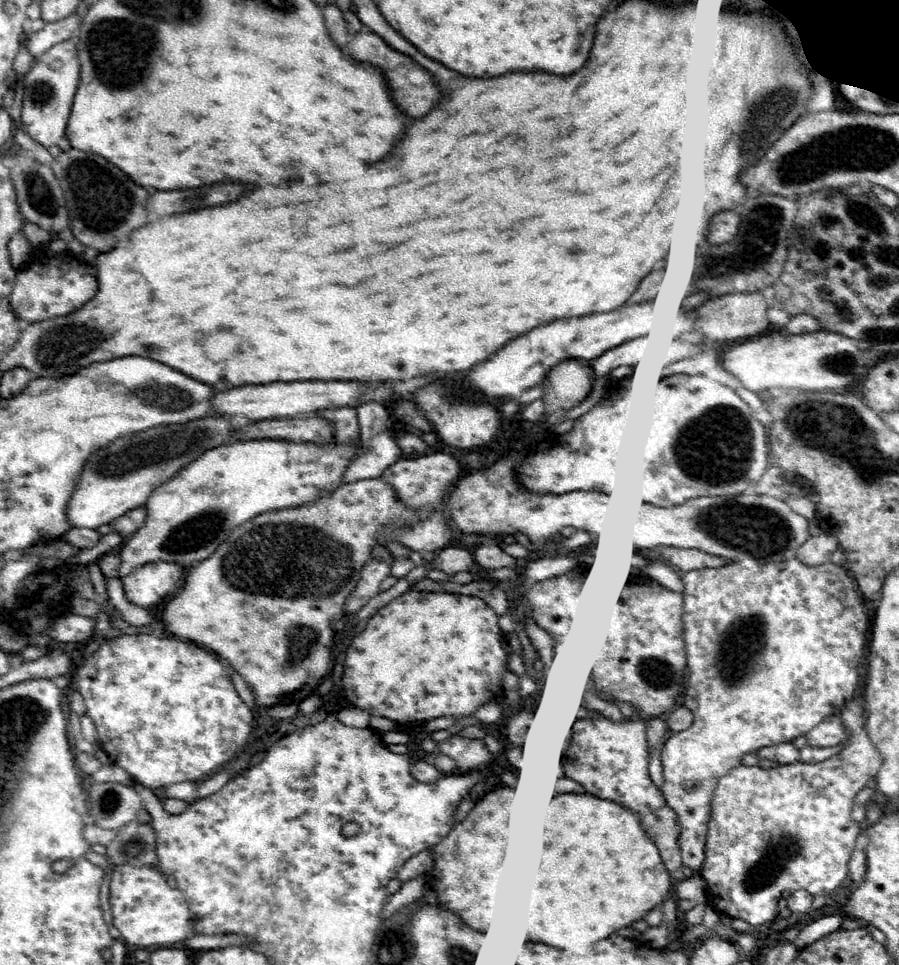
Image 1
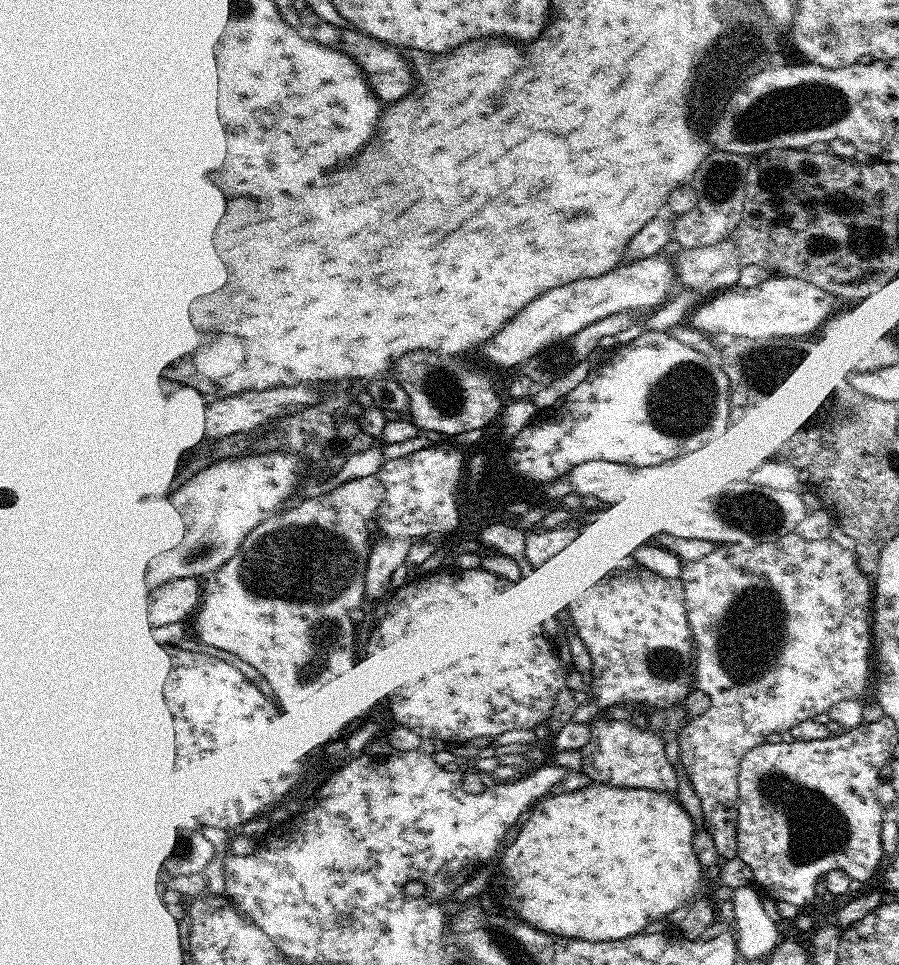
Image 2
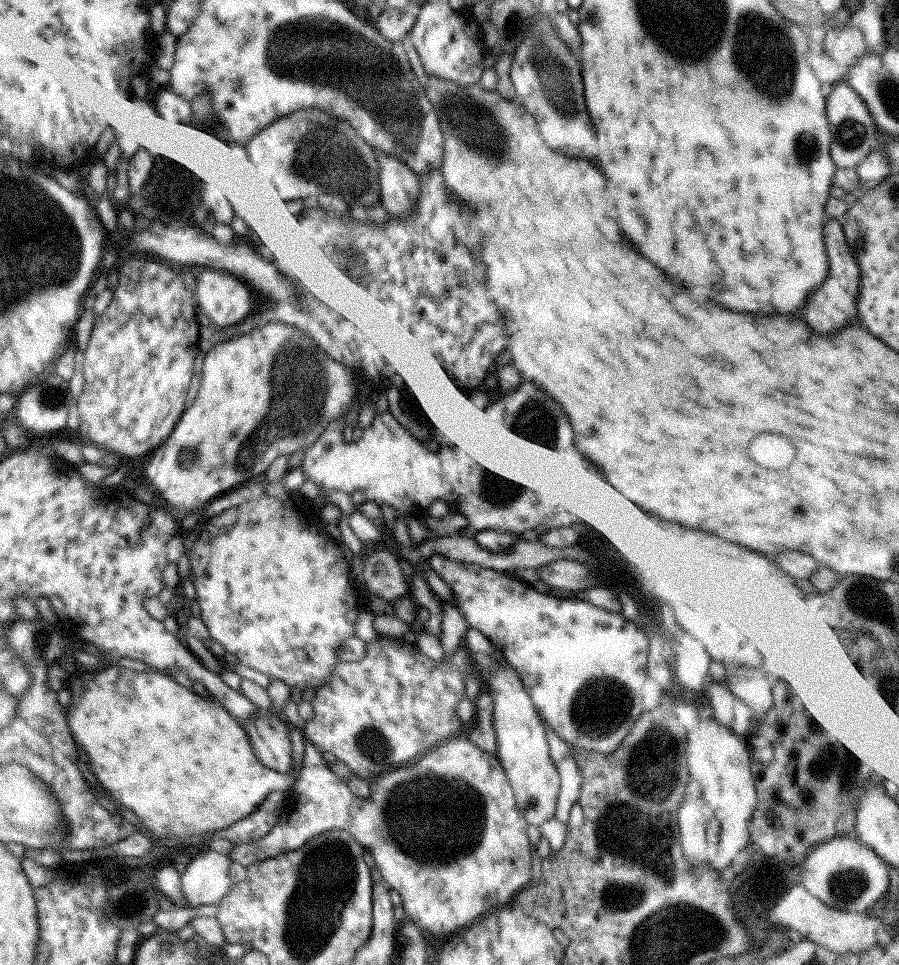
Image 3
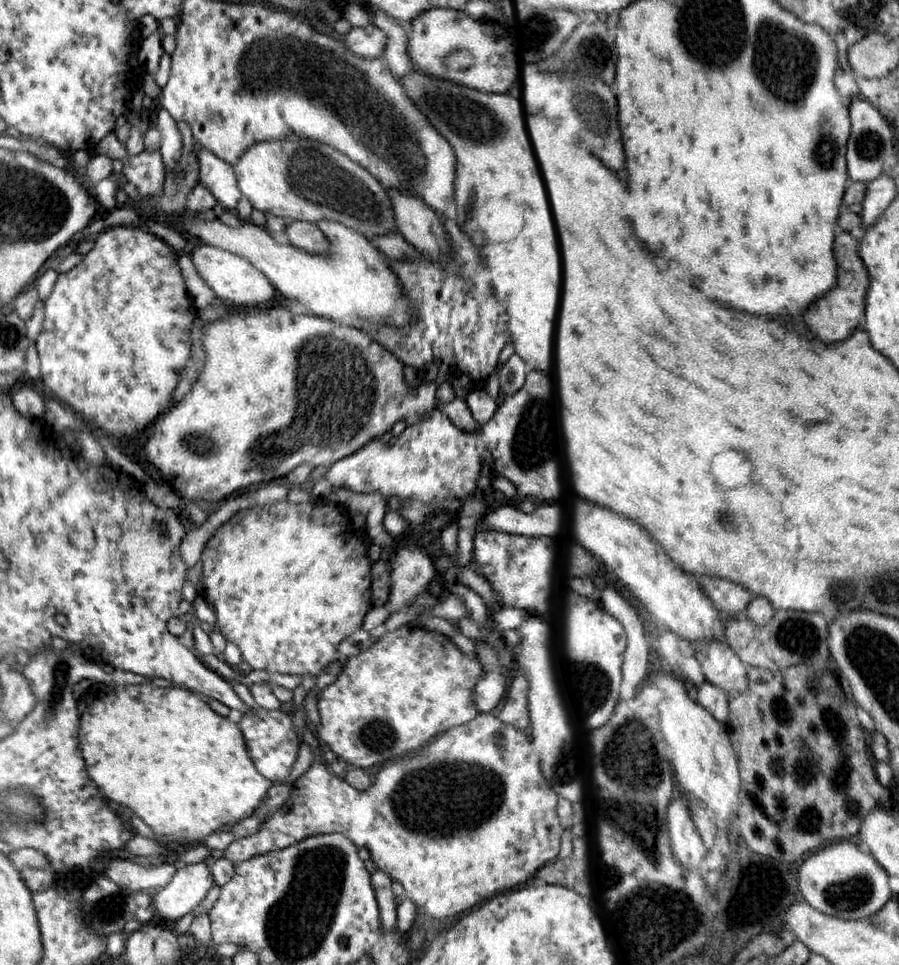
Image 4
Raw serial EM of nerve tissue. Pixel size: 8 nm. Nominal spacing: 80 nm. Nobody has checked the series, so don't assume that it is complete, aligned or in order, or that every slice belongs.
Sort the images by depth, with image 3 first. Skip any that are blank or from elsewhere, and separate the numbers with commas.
3, 4, 2, 1

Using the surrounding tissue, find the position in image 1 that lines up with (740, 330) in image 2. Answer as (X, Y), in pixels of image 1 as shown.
(781, 376)

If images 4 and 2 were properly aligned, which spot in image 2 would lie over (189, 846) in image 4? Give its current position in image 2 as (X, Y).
(706, 886)

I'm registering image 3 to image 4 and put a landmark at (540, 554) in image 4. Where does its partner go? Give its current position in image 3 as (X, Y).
(495, 584)

